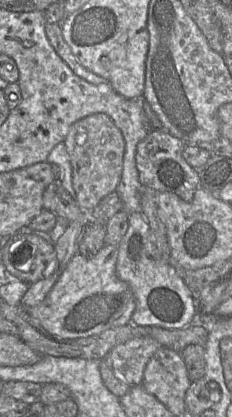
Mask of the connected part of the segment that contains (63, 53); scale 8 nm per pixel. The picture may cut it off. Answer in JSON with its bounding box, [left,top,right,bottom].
[45,23,109,85]

